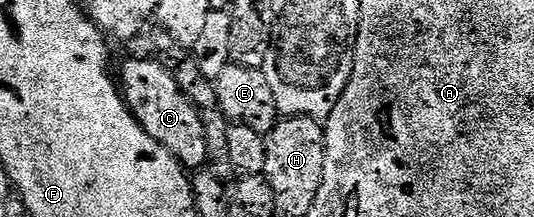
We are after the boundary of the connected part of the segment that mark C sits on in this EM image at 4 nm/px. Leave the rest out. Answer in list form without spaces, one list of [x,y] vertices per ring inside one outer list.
[[[161,60],[126,61],[122,65],[120,94],[138,126],[156,143],[160,143],[178,160],[178,164],[190,171],[203,168],[208,142],[202,127],[202,117],[194,104],[182,93],[173,72]]]

